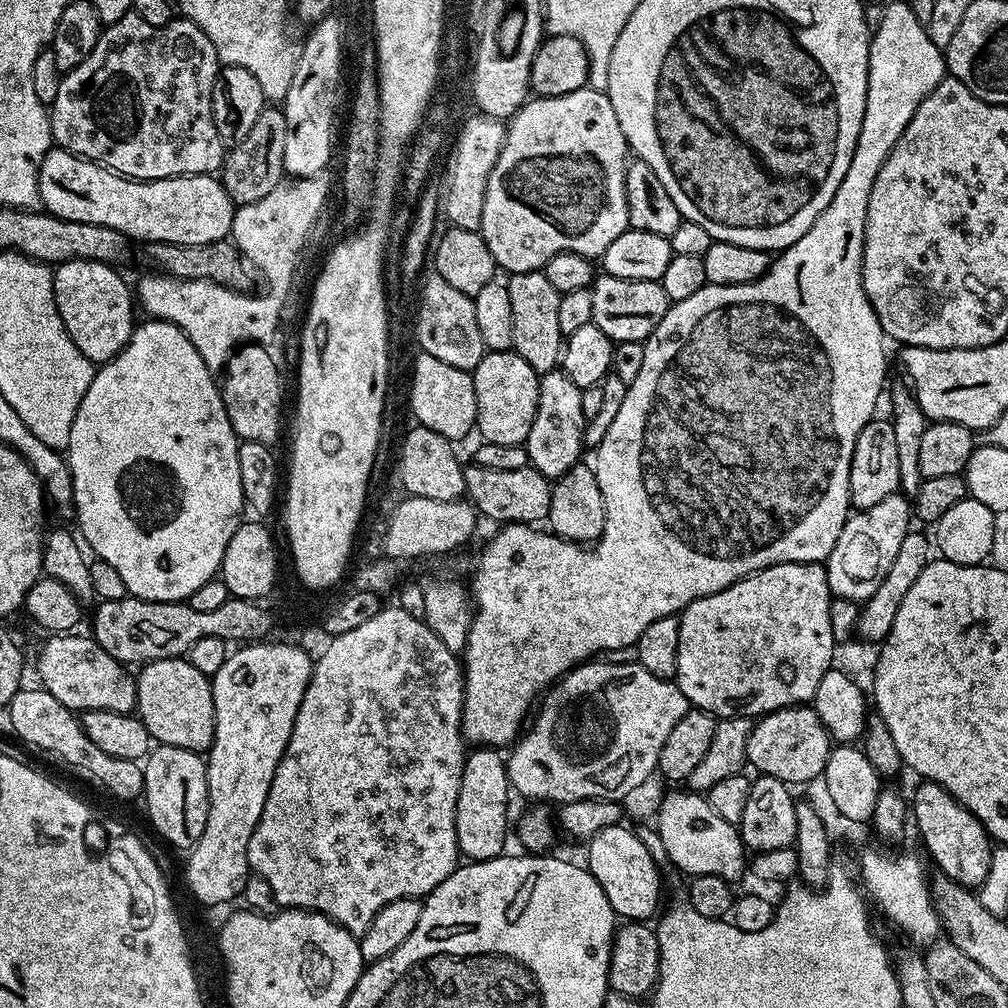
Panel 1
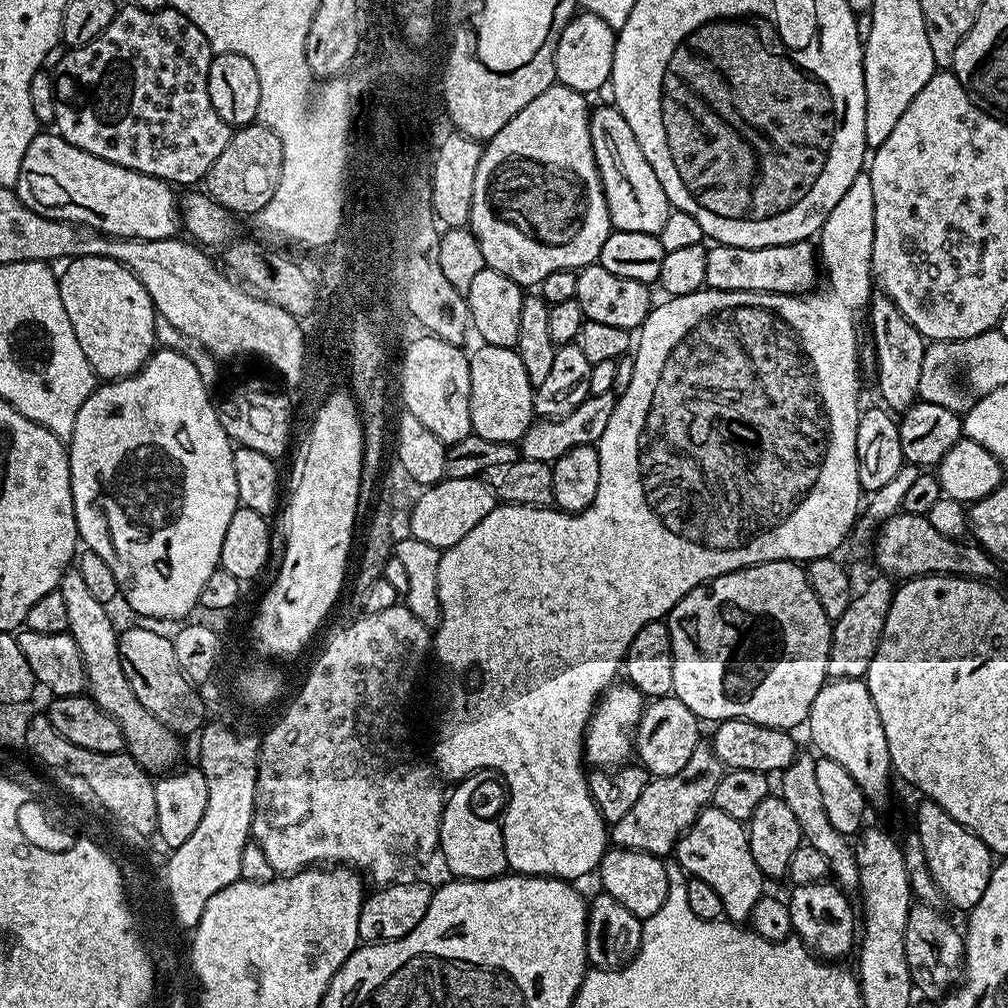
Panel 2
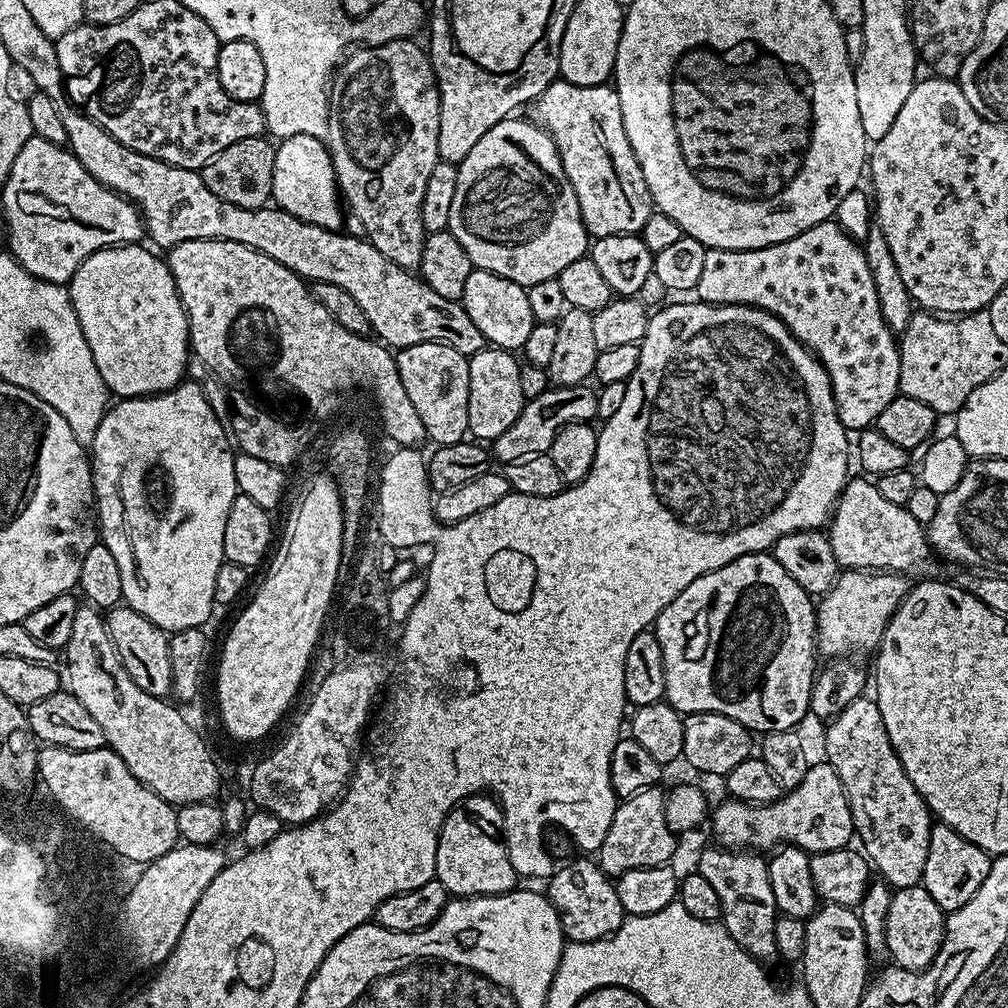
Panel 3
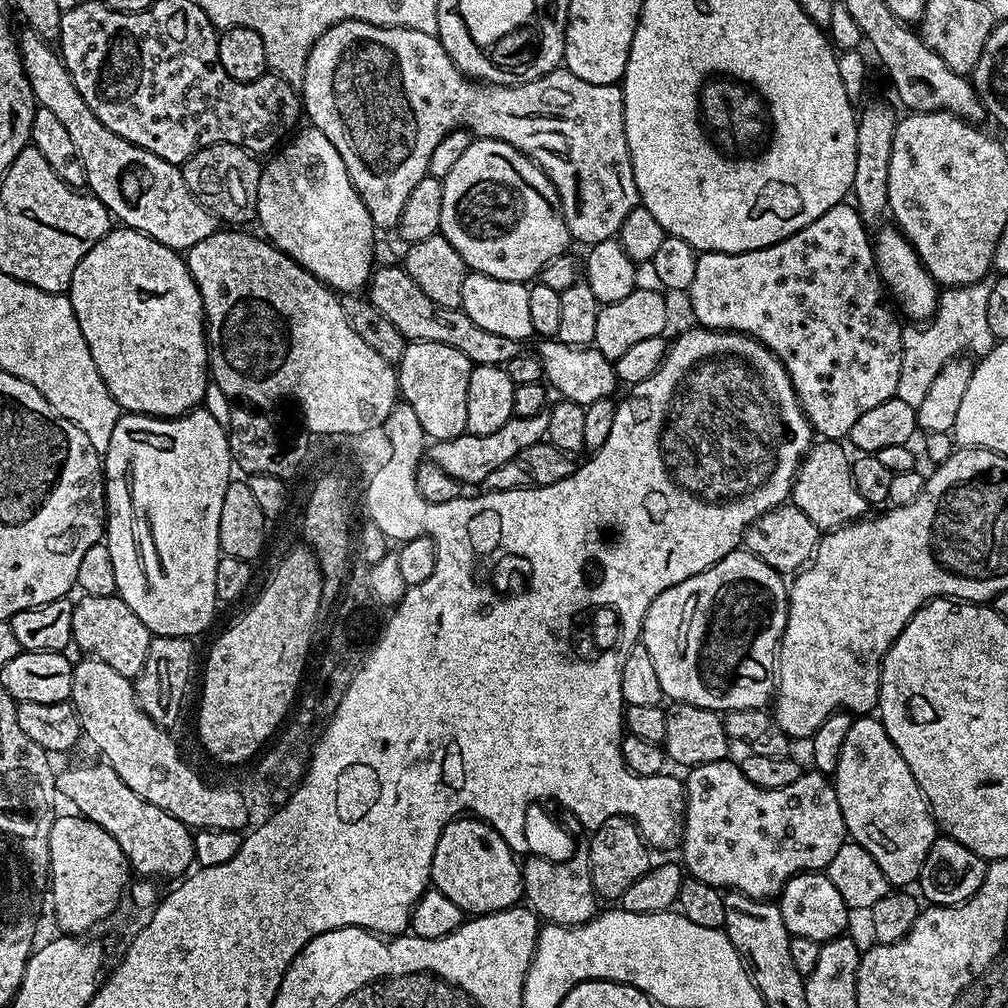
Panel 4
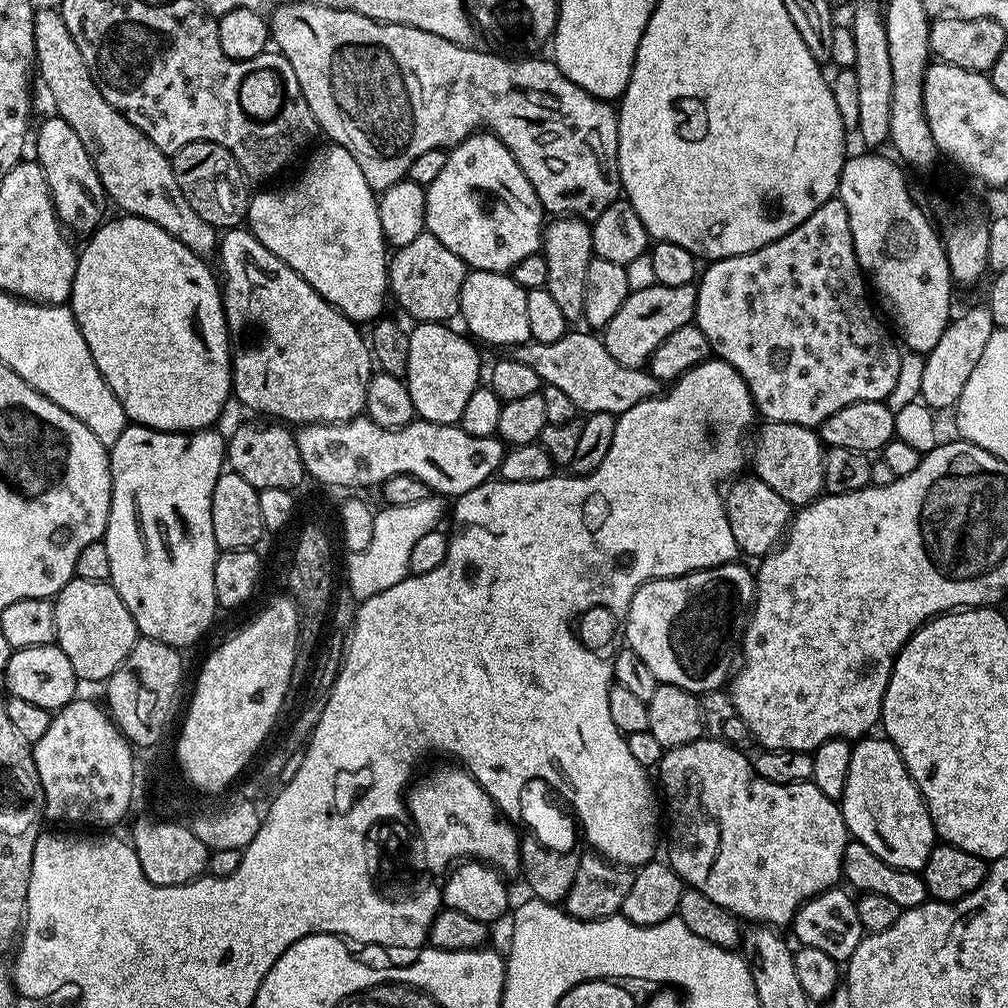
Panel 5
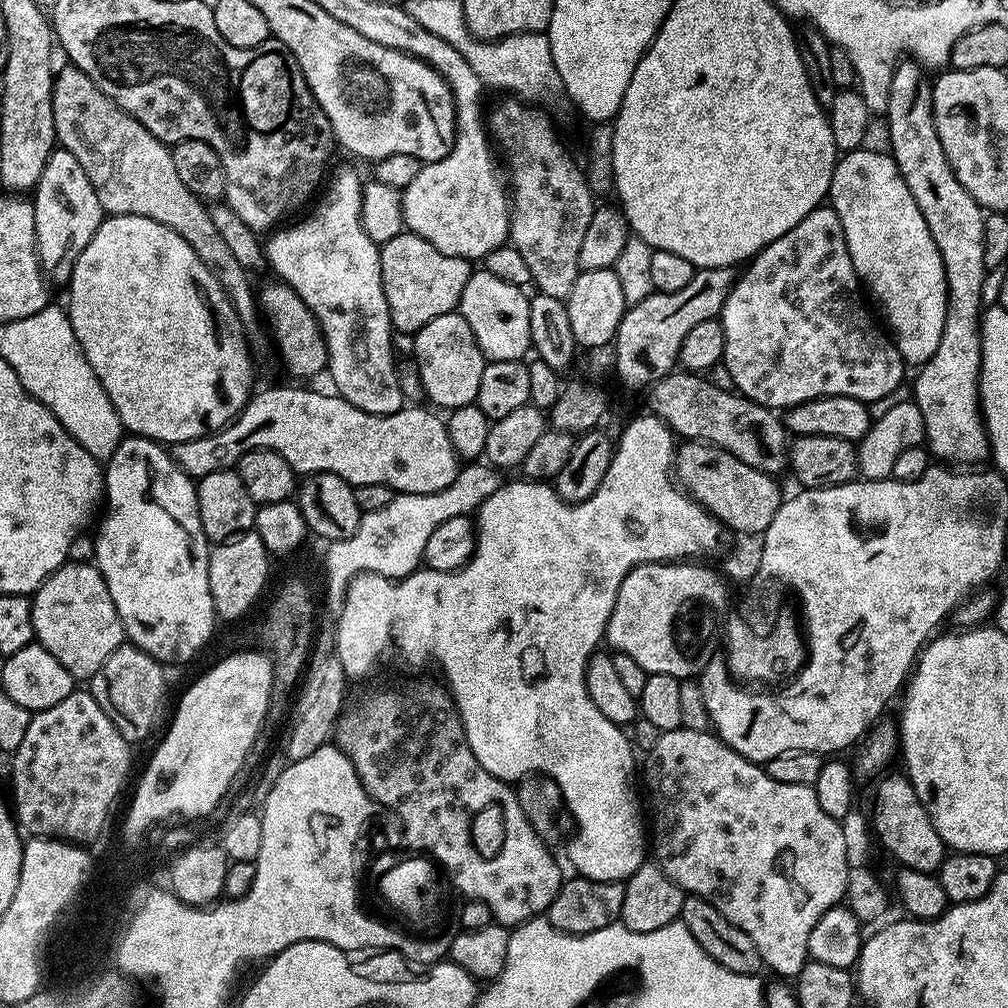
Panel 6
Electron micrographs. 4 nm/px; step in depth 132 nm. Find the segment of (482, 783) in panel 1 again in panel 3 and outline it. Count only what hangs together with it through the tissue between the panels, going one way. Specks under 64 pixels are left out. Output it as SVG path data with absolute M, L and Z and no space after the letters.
M488 794L467 796L450 810L440 828L440 837L436 843L436 879L446 886L449 897L467 898L470 896L501 896L517 887L518 877L514 866L510 866L510 854L504 844L502 828L504 812L495 799Z

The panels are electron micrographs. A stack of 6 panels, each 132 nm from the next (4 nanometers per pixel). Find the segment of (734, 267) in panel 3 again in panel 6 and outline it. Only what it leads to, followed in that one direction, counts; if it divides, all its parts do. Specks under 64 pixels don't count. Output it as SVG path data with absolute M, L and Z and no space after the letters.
M821 206L815 208L810 214L806 214L806 218L802 218L802 222L798 222L798 226L794 226L794 230L782 234L782 238L770 242L761 252L756 253L751 260L747 261L744 270L744 273L741 271L737 275L736 282L733 284L718 317L724 335L722 364L723 367L728 367L728 376L736 383L734 388L739 395L747 396L749 400L761 404L764 408L787 410L802 402L810 402L823 396L845 396L846 398L858 398L865 402L871 402L884 398L896 387L905 383L906 365L900 356L900 351L896 348L896 343L878 323L877 317L875 315L872 317L868 313L867 306L864 305L866 296L862 291L860 279L856 276L854 262L850 262L850 250L846 246L846 234L842 234L842 222L838 222L838 214L833 208Z

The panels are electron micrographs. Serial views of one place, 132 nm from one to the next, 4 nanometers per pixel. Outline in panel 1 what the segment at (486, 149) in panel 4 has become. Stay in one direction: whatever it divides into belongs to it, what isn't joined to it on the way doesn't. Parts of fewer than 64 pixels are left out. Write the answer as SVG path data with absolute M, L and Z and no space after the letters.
M585 86L567 92L565 96L545 96L543 98L532 98L527 101L511 117L510 123L506 128L504 143L501 147L499 156L496 157L496 164L488 176L488 185L484 188L484 205L480 215L480 227L478 229L483 236L490 254L496 259L497 265L504 268L508 274L519 274L521 272L535 272L543 269L550 258L554 258L560 252L573 252L579 256L589 258L603 257L604 251L624 232L629 231L630 221L628 219L628 200L630 193L624 188L624 178L626 175L626 161L630 155L628 139L622 134L622 126L618 120L618 114L614 114L614 106L610 102L607 91L600 92L593 86Z

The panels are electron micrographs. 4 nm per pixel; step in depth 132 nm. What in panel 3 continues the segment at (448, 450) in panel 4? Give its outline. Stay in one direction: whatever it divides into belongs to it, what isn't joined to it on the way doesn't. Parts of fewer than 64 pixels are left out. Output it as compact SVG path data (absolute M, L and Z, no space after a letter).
M586 384L562 388L554 386L527 401L510 430L506 430L506 434L502 434L491 445L491 455L495 459L497 456L501 465L526 456L545 455L562 426L568 423L587 423L597 417L596 392L594 388L588 387Z

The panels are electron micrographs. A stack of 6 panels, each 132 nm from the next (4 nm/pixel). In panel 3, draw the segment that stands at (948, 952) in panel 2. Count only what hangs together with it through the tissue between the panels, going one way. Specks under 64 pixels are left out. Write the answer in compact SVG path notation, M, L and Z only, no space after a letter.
M920 884L895 889L890 900L890 911L886 914L886 944L891 963L908 972L922 972L929 968L944 941L945 919L946 913Z

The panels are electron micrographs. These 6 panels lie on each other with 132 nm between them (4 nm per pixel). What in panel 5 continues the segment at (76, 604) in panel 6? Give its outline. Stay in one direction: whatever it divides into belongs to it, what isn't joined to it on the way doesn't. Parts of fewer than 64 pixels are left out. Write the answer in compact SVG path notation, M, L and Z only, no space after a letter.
M74 578L62 586L54 598L54 630L56 647L70 658L77 681L100 680L106 682L122 666L138 639L138 629L126 602L108 582L86 582Z

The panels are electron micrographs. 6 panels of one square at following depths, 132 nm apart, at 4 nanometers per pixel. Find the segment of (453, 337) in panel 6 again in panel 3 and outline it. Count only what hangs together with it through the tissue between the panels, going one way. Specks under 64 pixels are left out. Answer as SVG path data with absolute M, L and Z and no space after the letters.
M419 344L409 348L401 348L395 353L398 374L402 378L402 386L406 386L406 395L414 410L418 410L418 418L422 418L425 437L439 446L463 441L469 435L468 403L470 402L470 370L468 357L458 354L450 346L441 344Z

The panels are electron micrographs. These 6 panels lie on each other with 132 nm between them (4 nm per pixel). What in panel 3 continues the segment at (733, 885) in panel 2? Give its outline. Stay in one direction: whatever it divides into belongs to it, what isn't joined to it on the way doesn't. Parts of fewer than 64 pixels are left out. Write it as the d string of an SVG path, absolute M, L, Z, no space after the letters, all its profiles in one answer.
M727 846L711 847L701 854L700 861L694 864L694 868L702 874L702 878L706 878L706 882L710 882L710 886L714 886L718 902L722 902L720 920L725 930L730 934L730 938L734 938L734 942L738 942L738 946L742 946L742 950L746 950L746 954L750 954L754 959L761 962L775 961L777 955L774 946L774 922L778 913L774 902L774 890L770 890L767 859L752 850L733 850Z

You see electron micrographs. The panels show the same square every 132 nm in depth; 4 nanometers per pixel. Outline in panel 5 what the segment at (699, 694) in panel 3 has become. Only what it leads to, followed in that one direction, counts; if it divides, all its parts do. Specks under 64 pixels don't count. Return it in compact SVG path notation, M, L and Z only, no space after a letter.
M740 563L720 564L717 568L703 568L700 572L688 572L685 576L671 576L665 580L647 580L645 584L640 585L639 590L630 602L628 619L622 625L622 636L627 647L636 651L638 658L642 658L642 662L646 662L646 666L650 666L650 671L655 674L659 683L673 684L681 687L682 690L695 694L718 692L729 683L730 677L738 664L738 653L742 648L744 629L748 627L750 609L756 599L756 582L753 569L751 567L748 569L746 565Z

